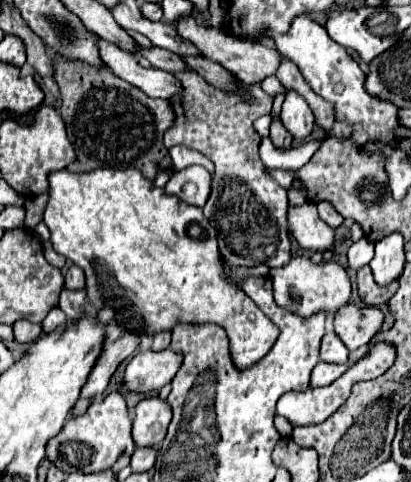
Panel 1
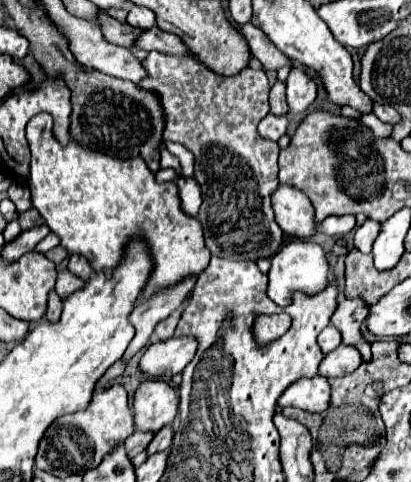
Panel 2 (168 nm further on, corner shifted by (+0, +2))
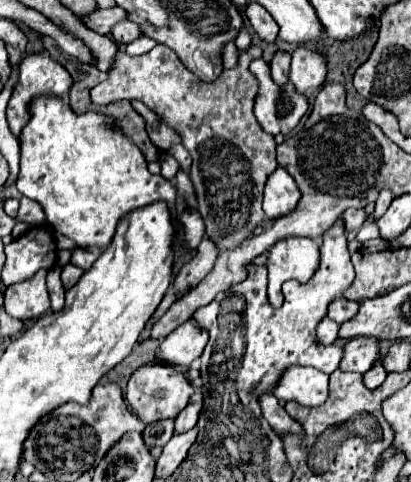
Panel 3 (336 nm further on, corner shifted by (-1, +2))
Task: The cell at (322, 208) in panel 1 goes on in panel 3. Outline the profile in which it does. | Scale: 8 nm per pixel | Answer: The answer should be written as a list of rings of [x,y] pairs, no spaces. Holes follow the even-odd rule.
[[[345,210],[345,212],[341,214],[341,220],[343,220],[343,224],[345,224],[347,230],[357,230],[357,228],[361,228],[361,224],[365,222],[365,218],[367,218],[365,210]]]

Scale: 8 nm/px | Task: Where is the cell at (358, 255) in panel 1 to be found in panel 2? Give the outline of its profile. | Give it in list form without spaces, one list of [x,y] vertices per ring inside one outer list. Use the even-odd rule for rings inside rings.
[[[366,220],[366,222],[356,230],[354,246],[356,246],[360,252],[370,254],[370,252],[372,252],[372,244],[374,244],[378,232],[380,232],[380,222],[376,222],[376,220]]]

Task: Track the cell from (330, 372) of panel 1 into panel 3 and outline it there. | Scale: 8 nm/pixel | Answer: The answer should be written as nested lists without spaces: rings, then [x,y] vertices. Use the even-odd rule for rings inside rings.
[[[353,338],[343,346],[339,370],[365,374],[377,356],[377,338]]]

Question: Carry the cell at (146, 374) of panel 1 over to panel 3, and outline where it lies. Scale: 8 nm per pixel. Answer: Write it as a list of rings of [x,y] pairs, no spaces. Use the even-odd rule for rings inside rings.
[[[187,320],[161,342],[157,358],[175,368],[189,368],[191,362],[201,356],[207,338],[209,334],[199,328],[195,320]]]

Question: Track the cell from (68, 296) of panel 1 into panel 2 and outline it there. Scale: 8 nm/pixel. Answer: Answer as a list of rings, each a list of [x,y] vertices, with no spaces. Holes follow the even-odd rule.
[[[64,270],[64,272],[58,274],[58,280],[56,280],[56,292],[58,292],[58,296],[60,296],[62,300],[68,298],[72,292],[80,290],[82,286],[84,286],[84,280],[78,278],[78,276],[74,276],[70,270]]]

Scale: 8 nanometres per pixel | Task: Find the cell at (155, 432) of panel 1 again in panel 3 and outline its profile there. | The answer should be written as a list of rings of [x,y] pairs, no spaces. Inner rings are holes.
[[[159,362],[137,368],[127,384],[127,402],[131,410],[137,414],[137,418],[145,424],[163,418],[175,418],[187,406],[191,394],[193,394],[193,386],[187,382],[185,374],[173,366],[159,364]]]

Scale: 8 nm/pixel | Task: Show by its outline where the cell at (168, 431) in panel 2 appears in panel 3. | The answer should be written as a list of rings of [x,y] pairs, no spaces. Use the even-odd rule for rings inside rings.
[[[201,402],[189,404],[189,406],[175,418],[175,428],[173,428],[173,432],[175,432],[175,434],[181,434],[181,432],[191,430],[191,428],[197,424],[199,412],[201,412]]]

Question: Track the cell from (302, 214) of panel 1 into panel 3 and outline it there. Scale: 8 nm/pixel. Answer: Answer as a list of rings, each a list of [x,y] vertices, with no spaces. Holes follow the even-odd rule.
[[[279,166],[265,184],[265,198],[263,198],[265,216],[269,220],[287,216],[297,208],[299,200],[301,200],[299,186],[289,176],[289,172],[285,172],[285,168]]]

